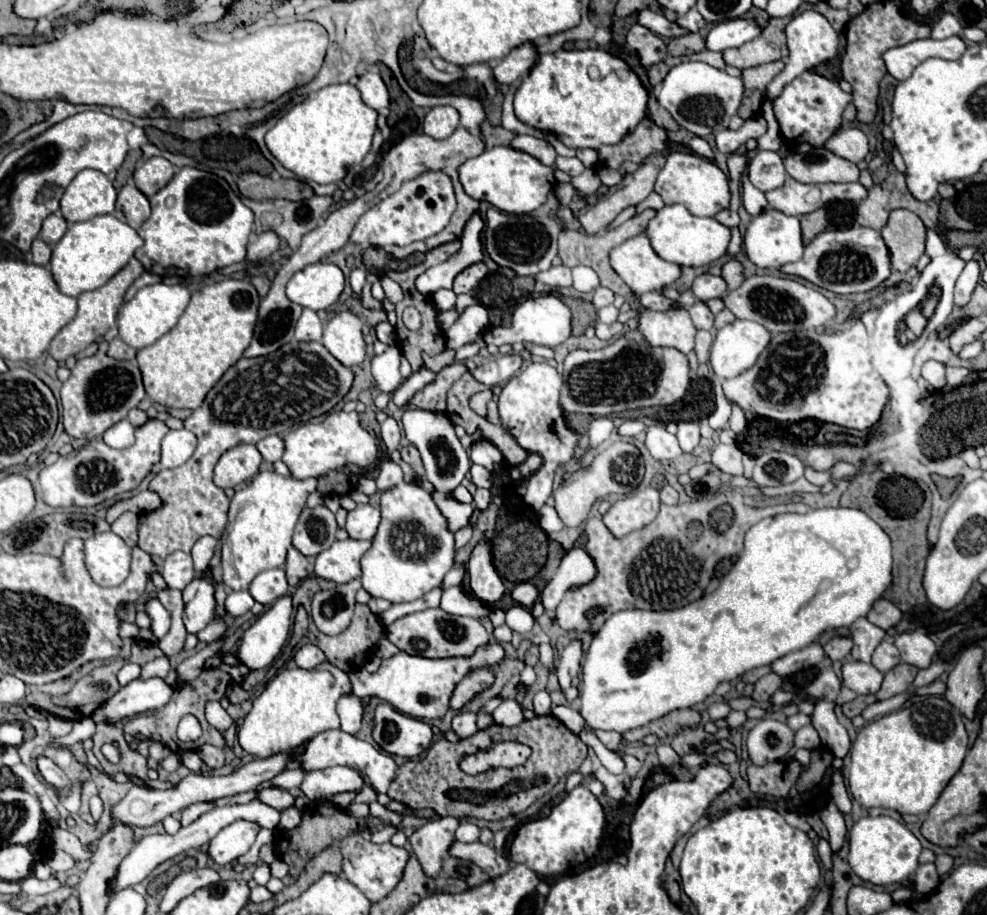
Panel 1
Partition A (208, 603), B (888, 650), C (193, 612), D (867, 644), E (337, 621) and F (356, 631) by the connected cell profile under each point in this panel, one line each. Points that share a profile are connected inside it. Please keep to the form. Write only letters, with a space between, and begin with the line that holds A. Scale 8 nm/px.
A C
B
D
E
F

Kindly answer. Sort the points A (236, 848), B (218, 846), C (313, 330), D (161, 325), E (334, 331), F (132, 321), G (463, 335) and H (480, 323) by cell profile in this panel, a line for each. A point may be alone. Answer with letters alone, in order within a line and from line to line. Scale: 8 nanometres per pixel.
A B
C
D F
E
G H

